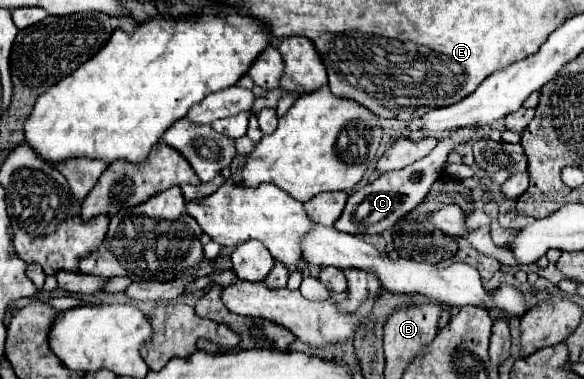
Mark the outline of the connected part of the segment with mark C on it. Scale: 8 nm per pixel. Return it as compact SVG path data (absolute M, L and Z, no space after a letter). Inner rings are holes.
M464 126L464 128L458 128L452 132L452 136L440 140L436 144L436 148L424 156L422 160L406 166L406 168L400 168L400 170L390 170L390 172L384 172L380 178L376 178L374 182L362 186L358 192L354 192L348 202L346 202L346 208L340 216L340 220L334 224L336 230L340 232L348 232L348 234L380 234L388 228L392 228L400 218L404 218L408 212L412 212L418 204L424 202L430 186L440 178L442 174L442 166L446 164L448 160L448 152L456 150L460 144L464 142L470 142L478 132L482 132L480 126ZM356 206L358 206L358 222L354 220L354 212L356 212Z

